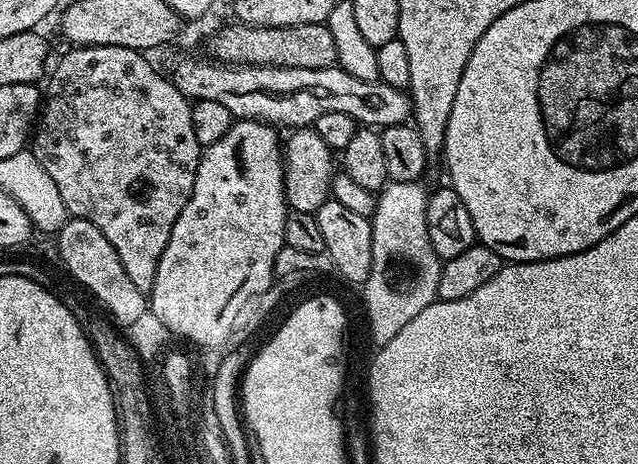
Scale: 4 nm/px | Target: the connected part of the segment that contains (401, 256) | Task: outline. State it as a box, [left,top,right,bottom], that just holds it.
[364,180,442,347]

